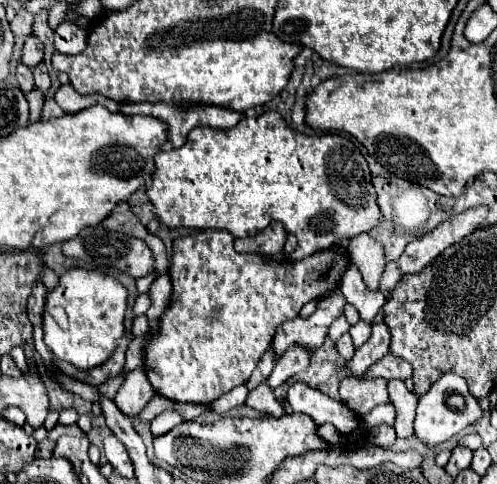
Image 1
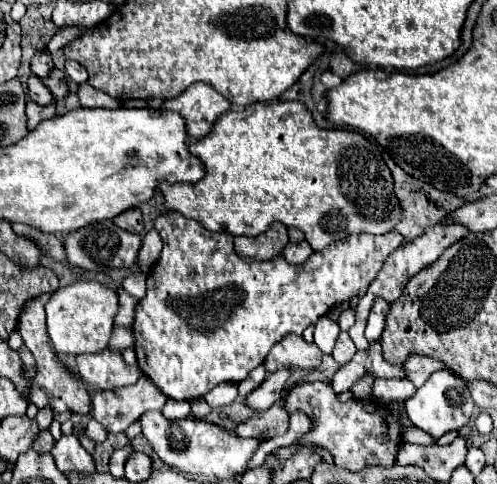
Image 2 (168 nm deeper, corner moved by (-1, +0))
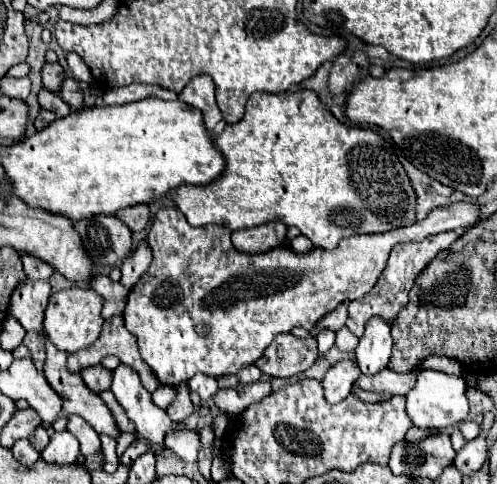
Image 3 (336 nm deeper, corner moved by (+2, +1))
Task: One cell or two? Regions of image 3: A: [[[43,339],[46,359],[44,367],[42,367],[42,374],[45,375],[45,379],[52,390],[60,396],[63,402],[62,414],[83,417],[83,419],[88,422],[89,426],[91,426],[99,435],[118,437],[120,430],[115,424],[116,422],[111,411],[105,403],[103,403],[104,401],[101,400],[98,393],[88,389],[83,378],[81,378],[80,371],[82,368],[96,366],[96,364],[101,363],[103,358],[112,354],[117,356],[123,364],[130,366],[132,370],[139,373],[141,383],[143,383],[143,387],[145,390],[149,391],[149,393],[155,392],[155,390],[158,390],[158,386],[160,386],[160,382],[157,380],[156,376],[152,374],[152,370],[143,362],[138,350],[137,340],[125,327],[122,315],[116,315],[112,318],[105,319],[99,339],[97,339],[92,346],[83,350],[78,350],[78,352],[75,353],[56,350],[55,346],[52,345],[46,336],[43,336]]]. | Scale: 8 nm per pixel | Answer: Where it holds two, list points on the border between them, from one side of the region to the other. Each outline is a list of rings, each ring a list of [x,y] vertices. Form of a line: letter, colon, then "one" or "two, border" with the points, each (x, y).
A: two, border (68, 353), (66, 366), (71, 371), (79, 373)

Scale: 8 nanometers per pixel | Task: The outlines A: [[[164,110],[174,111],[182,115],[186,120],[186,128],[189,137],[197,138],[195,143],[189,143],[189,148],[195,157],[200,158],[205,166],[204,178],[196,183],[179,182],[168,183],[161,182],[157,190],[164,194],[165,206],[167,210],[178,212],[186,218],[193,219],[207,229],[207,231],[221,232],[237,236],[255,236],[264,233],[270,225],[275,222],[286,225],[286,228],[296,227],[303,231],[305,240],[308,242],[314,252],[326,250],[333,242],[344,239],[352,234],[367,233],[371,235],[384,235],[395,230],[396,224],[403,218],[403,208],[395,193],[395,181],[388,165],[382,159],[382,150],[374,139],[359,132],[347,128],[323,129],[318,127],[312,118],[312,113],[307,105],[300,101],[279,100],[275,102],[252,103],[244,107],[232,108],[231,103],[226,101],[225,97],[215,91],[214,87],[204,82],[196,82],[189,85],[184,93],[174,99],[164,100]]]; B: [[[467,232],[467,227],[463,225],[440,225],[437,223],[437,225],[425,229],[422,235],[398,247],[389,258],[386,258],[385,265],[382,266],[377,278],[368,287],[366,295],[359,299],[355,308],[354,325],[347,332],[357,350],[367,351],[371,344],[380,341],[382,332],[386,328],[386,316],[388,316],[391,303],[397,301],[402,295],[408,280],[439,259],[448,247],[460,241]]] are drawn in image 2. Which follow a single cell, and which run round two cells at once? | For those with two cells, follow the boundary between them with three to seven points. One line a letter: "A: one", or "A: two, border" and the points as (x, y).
A: two, border (232, 108), (224, 112), (204, 136), (197, 139)
B: two, border (390, 304), (384, 298), (378, 298), (371, 306), (364, 327), (364, 336), (370, 344)

